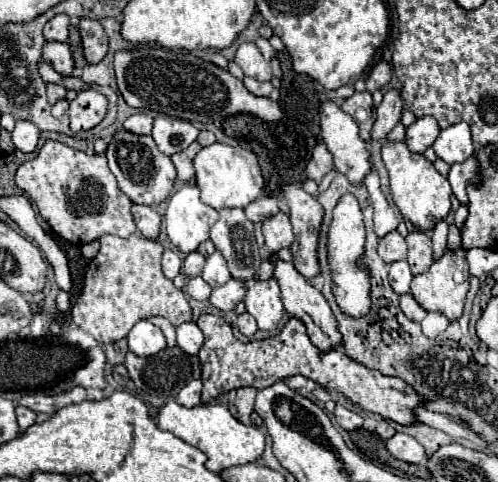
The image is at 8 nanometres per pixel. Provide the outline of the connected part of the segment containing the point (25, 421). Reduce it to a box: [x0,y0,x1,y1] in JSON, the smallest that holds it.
[16,407,36,431]

